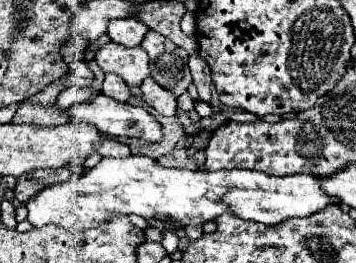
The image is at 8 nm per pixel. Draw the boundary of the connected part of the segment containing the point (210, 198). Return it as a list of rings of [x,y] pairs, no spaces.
[[[129,156],[129,158],[101,158],[101,162],[87,174],[81,174],[71,182],[51,186],[49,190],[41,190],[41,194],[31,198],[25,206],[29,210],[27,220],[33,226],[57,224],[71,230],[87,230],[89,226],[105,222],[111,214],[131,214],[131,212],[143,218],[159,218],[159,220],[173,218],[183,226],[189,226],[189,224],[205,224],[207,220],[217,220],[225,210],[233,210],[233,214],[237,214],[239,218],[273,226],[291,216],[309,216],[325,208],[329,202],[339,200],[327,196],[317,186],[317,178],[313,178],[311,174],[293,174],[277,178],[249,170],[217,170],[217,172],[179,170],[179,168],[165,168],[147,156]]]

